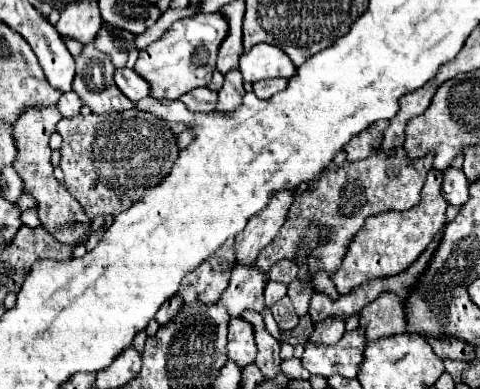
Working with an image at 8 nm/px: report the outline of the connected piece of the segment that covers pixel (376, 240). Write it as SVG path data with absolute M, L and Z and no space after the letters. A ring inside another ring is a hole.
M431 170L427 174L421 202L417 206L403 212L387 211L369 216L363 228L353 236L341 266L331 274L331 280L335 282L339 294L347 294L355 286L367 280L399 274L405 268L409 268L425 252L435 232L439 232L439 228L445 226L447 204L441 196L441 178L443 178L443 172L439 170Z

